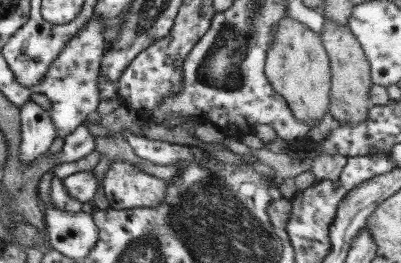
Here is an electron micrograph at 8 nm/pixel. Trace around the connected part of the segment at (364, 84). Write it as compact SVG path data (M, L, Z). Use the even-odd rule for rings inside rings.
M324 23L324 31L320 35L322 47L330 59L330 75L332 75L332 89L330 89L330 109L328 113L338 121L338 125L356 127L360 123L368 121L368 111L372 109L370 101L370 63L366 55L362 53L360 45L352 37L350 29L342 31L336 25Z

